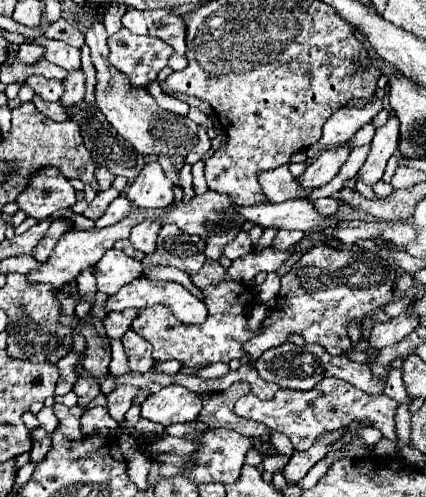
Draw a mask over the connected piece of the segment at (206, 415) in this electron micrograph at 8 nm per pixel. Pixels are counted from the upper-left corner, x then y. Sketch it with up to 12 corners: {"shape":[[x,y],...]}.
{"shape":[[247,382],[203,398],[197,420],[209,428],[229,428],[269,440],[267,426],[233,412]]}

